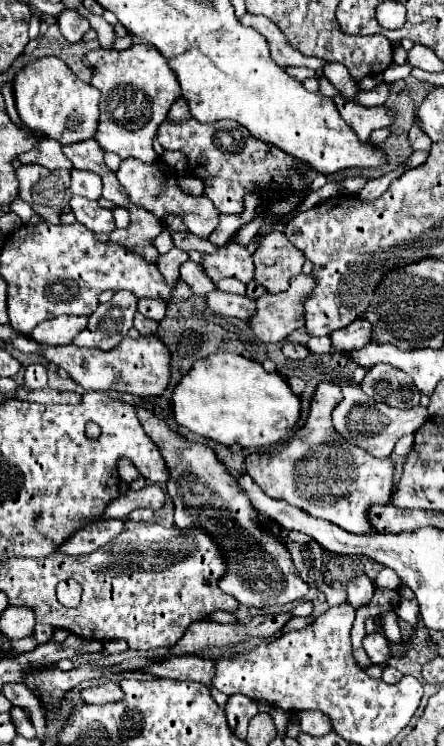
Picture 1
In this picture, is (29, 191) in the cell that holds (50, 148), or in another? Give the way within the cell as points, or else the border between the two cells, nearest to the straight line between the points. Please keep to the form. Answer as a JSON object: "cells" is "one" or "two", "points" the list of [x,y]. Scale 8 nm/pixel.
{"cells":"two","points":[[23,164],[38,164],[39,166],[46,167],[46,169],[52,171],[58,169],[71,170]]}

